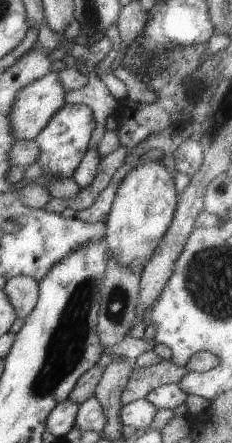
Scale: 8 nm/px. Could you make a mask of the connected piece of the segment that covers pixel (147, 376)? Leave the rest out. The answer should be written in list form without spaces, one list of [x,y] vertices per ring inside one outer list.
[[[170,360],[148,367],[134,367],[120,395],[123,404],[144,398],[149,391],[163,384],[177,384],[185,375],[185,369],[177,367]]]

